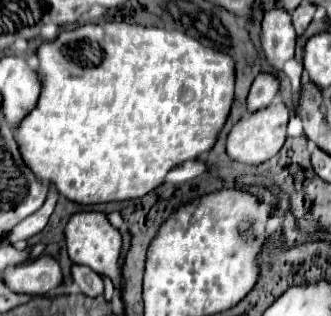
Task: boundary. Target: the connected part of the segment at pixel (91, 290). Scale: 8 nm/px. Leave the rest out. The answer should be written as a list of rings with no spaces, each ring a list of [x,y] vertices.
[[[72,264],[70,266],[70,274],[72,274],[72,282],[80,286],[80,290],[88,296],[98,296],[104,292],[104,284],[100,280],[100,276],[88,268],[88,266],[80,266],[80,264]]]

